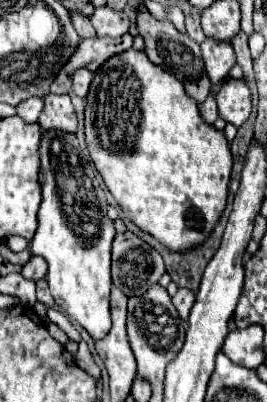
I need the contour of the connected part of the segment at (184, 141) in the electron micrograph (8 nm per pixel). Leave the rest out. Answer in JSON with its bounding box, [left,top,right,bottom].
[84,48,232,252]

